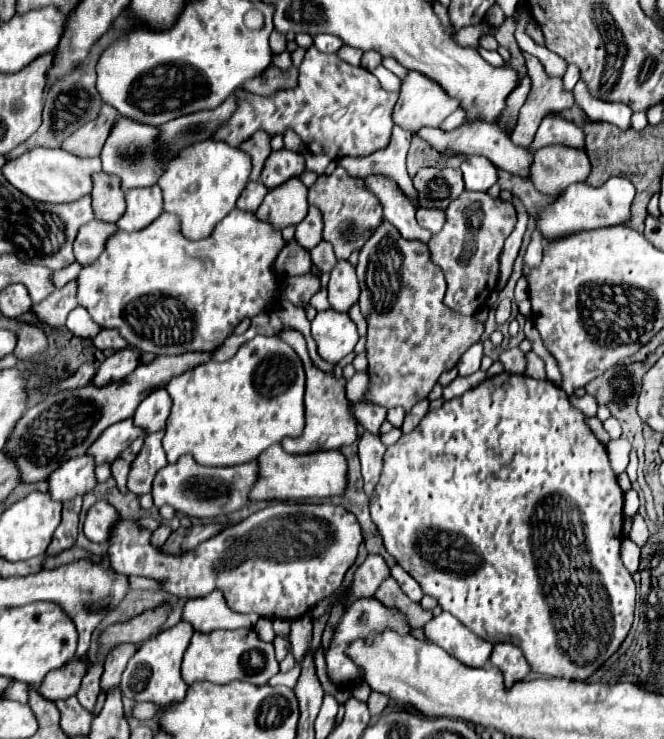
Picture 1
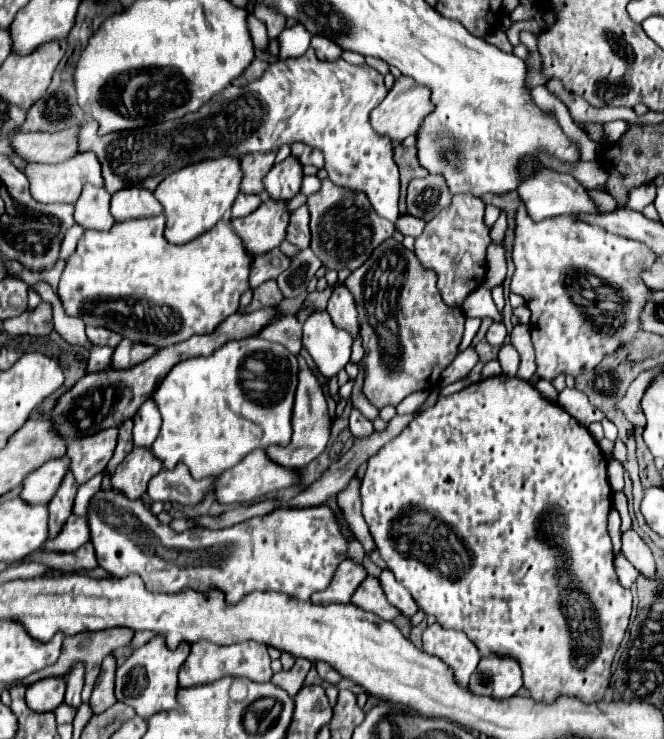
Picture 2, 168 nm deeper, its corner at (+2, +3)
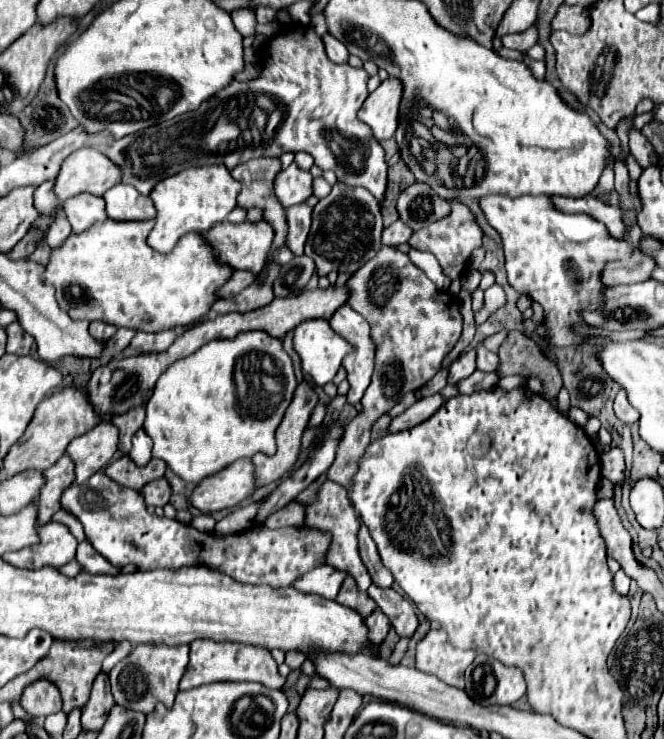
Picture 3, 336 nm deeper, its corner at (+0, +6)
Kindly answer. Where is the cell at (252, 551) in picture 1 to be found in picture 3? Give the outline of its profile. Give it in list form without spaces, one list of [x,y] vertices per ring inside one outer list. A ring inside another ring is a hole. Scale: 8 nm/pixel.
[[[103,471],[91,475],[85,483],[73,483],[61,495],[61,509],[77,517],[85,529],[87,541],[113,565],[135,563],[139,569],[181,569],[191,565],[205,565],[235,577],[241,583],[287,587],[299,575],[321,567],[327,545],[331,541],[329,533],[317,529],[277,529],[251,527],[249,531],[217,537],[213,533],[201,533],[191,525],[179,523],[175,519],[149,515],[143,505],[143,495],[133,489],[115,485]]]

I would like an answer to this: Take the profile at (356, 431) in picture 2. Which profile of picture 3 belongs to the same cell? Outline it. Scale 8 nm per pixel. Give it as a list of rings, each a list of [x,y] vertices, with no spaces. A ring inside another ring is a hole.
[[[347,303],[341,305],[339,311],[335,311],[329,323],[331,323],[331,329],[341,337],[345,337],[353,347],[353,351],[343,359],[343,367],[347,369],[347,381],[351,383],[347,401],[355,405],[361,401],[373,375],[375,343],[371,339],[371,331],[369,331],[371,327]]]

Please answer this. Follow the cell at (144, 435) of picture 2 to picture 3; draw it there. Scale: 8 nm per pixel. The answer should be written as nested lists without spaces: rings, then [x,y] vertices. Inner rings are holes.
[[[139,429],[137,433],[135,433],[135,437],[133,437],[133,447],[131,447],[131,451],[129,451],[129,457],[131,457],[131,461],[135,463],[135,465],[139,465],[139,467],[143,467],[143,465],[147,465],[149,463],[149,459],[151,459],[151,437],[147,437],[147,433],[143,431],[143,429]]]

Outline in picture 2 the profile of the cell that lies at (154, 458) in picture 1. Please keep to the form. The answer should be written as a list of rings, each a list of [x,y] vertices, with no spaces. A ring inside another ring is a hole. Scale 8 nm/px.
[[[133,448],[125,456],[123,466],[119,464],[111,474],[111,484],[131,500],[139,500],[143,498],[149,480],[161,472],[161,468],[163,464],[161,460],[155,460],[151,448]]]

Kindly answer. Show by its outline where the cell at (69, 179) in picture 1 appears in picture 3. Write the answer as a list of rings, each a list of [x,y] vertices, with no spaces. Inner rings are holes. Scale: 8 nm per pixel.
[[[79,149],[63,161],[53,191],[63,203],[65,199],[79,193],[101,197],[117,183],[121,183],[121,173],[117,165],[113,165],[103,153],[95,149]]]

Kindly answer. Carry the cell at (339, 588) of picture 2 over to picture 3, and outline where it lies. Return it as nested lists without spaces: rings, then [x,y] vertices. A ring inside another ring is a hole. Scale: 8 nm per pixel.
[[[323,565],[321,569],[313,569],[311,573],[305,573],[303,577],[299,577],[299,581],[295,581],[295,589],[303,591],[303,593],[327,593],[327,595],[321,595],[321,597],[327,597],[327,599],[335,599],[337,593],[339,593],[339,585],[343,583],[347,575],[345,573],[339,573],[337,569],[331,569],[327,565]]]

